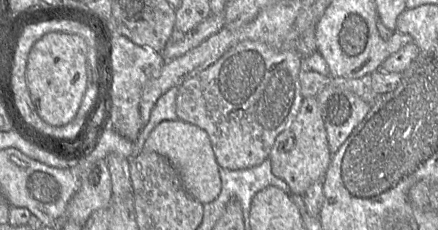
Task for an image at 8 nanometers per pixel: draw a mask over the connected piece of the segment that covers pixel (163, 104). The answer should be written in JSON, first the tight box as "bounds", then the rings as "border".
{"bounds":[133,87,178,157],"border":[[[172,87],[159,97],[153,107],[148,123],[142,127],[138,138],[134,141],[133,154],[136,157],[143,149],[144,143],[151,131],[164,120],[177,120],[176,97],[178,87]]]}

